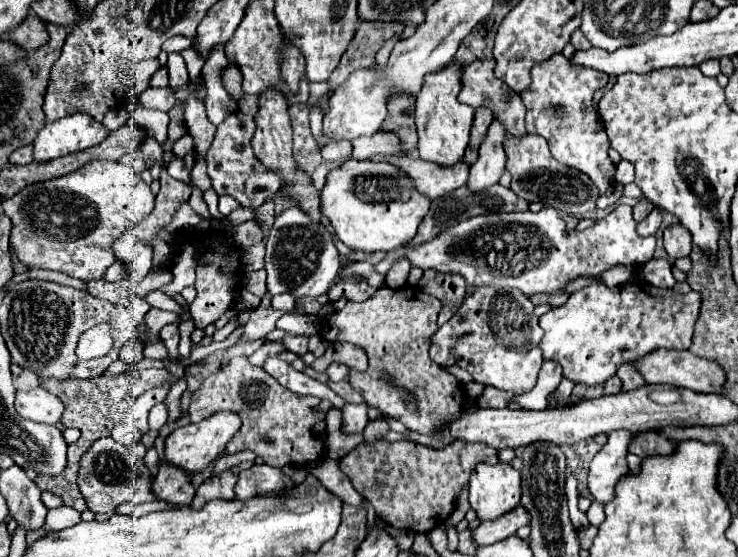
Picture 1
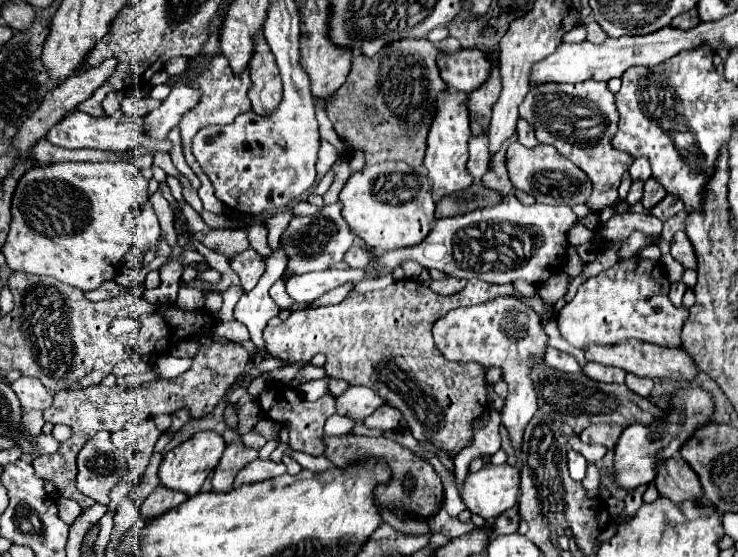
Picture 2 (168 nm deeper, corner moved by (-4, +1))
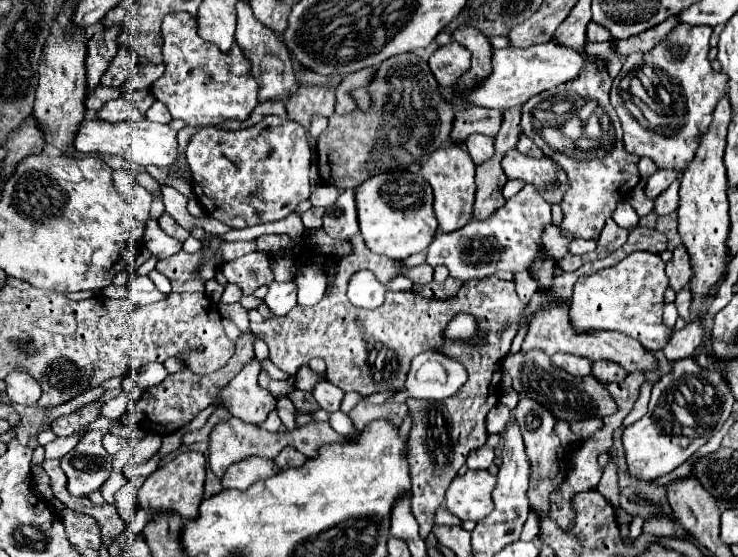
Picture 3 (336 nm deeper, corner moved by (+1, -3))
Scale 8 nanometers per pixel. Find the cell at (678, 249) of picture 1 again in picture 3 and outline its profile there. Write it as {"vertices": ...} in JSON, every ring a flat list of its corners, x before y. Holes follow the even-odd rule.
{"vertices":[[677,247,673,251,673,259,667,263,667,277,669,277,669,287,677,293,683,287,687,287,687,283,693,277,691,271,691,263,689,263,689,253,685,247]]}

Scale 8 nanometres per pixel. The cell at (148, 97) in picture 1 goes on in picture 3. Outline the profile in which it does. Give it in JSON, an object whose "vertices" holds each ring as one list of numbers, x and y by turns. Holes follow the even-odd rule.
{"vertices":[[119,97,119,99,107,101,97,111,97,119,109,121,109,123,117,123,117,121,139,121,141,119,141,113,137,111,137,107,131,101]]}

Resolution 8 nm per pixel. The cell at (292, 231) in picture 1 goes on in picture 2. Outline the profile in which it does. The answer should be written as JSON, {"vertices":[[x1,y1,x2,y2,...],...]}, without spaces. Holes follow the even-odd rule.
{"vertices":[[326,205,316,215,294,215,286,227,286,231,280,237,280,247,284,249,288,263,286,271,290,275,284,275,284,281,308,271,324,271,330,269,334,263,344,259,344,253,354,245,354,235,344,225,344,219,340,217,340,205]]}

